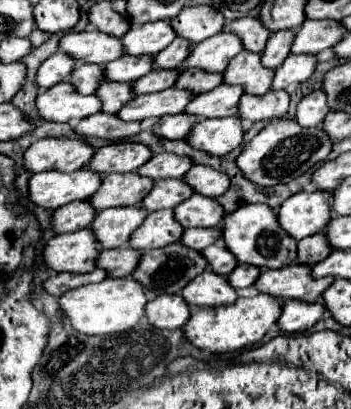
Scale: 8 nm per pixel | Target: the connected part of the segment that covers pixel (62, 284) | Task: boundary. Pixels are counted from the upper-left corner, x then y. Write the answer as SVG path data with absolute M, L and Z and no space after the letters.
M99 268L91 270L91 272L85 272L85 274L51 274L45 282L43 282L43 290L47 294L53 294L53 296L61 296L65 294L67 290L73 290L73 288L79 288L79 286L85 286L85 284L91 284L91 282L101 282L107 274Z

